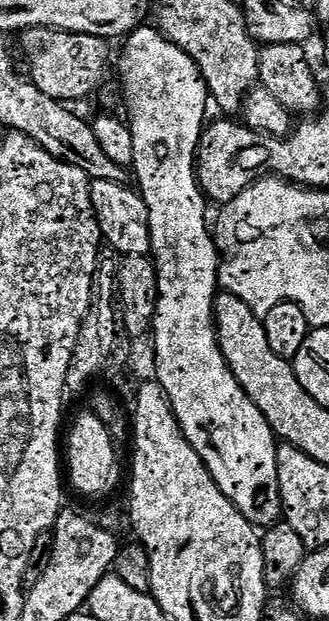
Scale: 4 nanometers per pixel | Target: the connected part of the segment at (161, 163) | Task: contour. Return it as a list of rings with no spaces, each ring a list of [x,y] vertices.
[[[141,27],[133,31],[133,33],[128,34],[126,40],[123,42],[124,45],[124,55],[119,56],[118,65],[120,61],[120,77],[124,80],[124,101],[128,104],[128,113],[126,112],[127,120],[130,122],[132,127],[132,134],[134,135],[134,159],[131,163],[131,168],[133,170],[136,169],[136,179],[140,183],[138,184],[138,192],[141,197],[143,197],[144,202],[146,203],[146,207],[148,208],[148,222],[150,223],[150,239],[152,240],[152,252],[151,256],[154,258],[156,263],[156,274],[158,275],[158,303],[156,304],[156,320],[152,322],[152,333],[154,334],[154,338],[156,337],[156,373],[154,373],[155,380],[160,382],[161,387],[166,391],[166,395],[170,399],[170,403],[172,404],[172,410],[174,411],[176,418],[180,423],[180,430],[184,432],[184,438],[187,439],[190,444],[194,447],[194,451],[201,459],[204,461],[204,466],[208,468],[208,472],[212,474],[212,478],[214,479],[214,483],[219,489],[222,491],[222,495],[226,495],[226,499],[230,499],[232,501],[232,506],[235,507],[236,510],[251,523],[251,525],[255,525],[257,527],[271,527],[277,522],[281,520],[282,517],[282,506],[280,504],[280,484],[278,483],[278,459],[276,458],[276,450],[278,448],[278,438],[275,433],[273,433],[272,429],[268,425],[268,421],[262,415],[262,411],[258,409],[258,407],[254,404],[253,401],[249,399],[246,395],[246,391],[241,387],[238,379],[232,374],[232,369],[228,366],[228,361],[224,357],[224,352],[220,350],[220,338],[218,336],[218,332],[216,330],[216,299],[218,296],[218,282],[220,279],[220,263],[222,260],[222,254],[218,248],[217,238],[214,236],[213,230],[212,233],[208,230],[208,208],[210,208],[209,202],[206,200],[206,194],[203,189],[200,188],[200,183],[198,180],[198,150],[202,145],[202,138],[204,135],[204,131],[206,128],[206,120],[204,121],[204,116],[208,113],[208,105],[210,109],[210,94],[208,92],[208,84],[204,82],[203,75],[200,74],[200,69],[194,63],[194,59],[190,59],[190,55],[186,55],[186,51],[182,51],[178,46],[175,45],[174,42],[169,41],[167,37],[164,36],[163,33],[160,32],[159,28],[152,27],[152,29],[148,29],[149,27]]]

